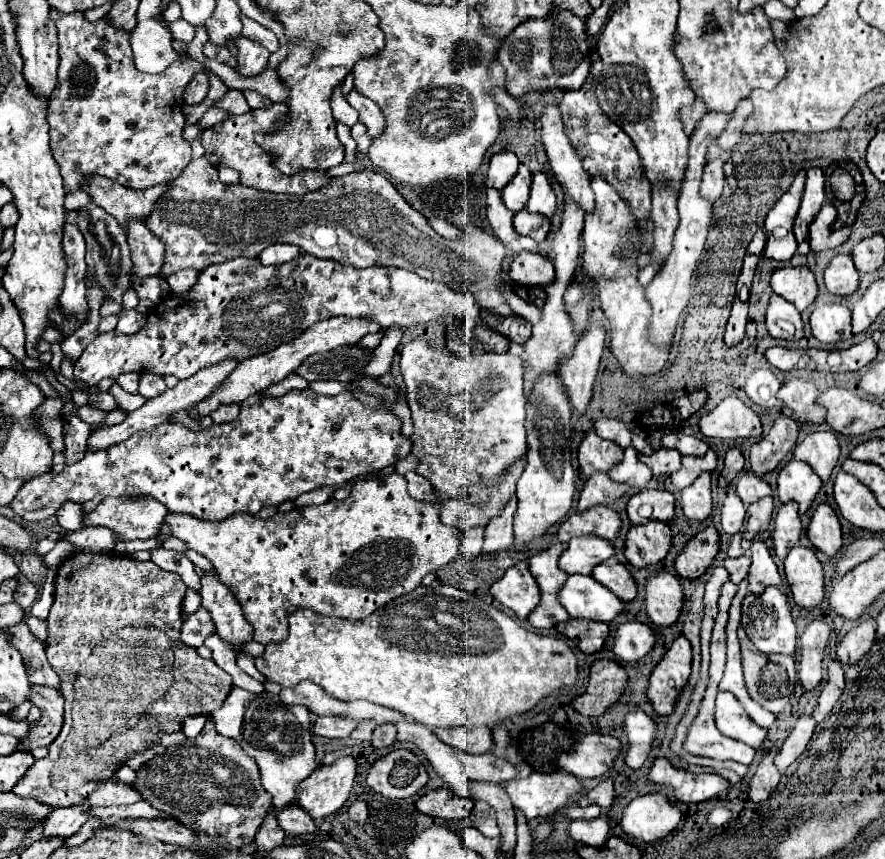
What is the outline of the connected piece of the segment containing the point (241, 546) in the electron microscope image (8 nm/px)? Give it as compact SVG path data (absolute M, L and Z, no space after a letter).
M396 472L382 480L356 480L346 502L332 498L320 506L278 512L268 520L244 512L234 514L224 522L200 522L200 518L188 518L188 514L166 514L164 524L170 528L172 536L180 538L212 562L220 580L240 600L244 616L254 628L252 640L260 644L284 640L288 634L286 616L296 608L312 608L318 614L346 620L362 620L370 616L386 602L420 586L428 572L454 560L464 536L460 530L452 530L440 522L440 506L436 506L436 502L418 502L412 498L408 494L408 480Z

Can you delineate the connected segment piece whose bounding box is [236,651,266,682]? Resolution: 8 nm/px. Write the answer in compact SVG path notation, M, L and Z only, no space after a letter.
M244 651L238 653L236 657L236 663L240 667L240 669L246 672L246 674L248 674L249 676L252 676L255 680L264 682L266 678L258 672L254 662L255 659Z

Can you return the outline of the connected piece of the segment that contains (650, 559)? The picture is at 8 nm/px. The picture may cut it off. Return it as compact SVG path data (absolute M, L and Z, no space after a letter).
M646 522L644 526L632 526L626 534L624 556L636 568L646 568L660 562L672 542L672 532L664 522Z

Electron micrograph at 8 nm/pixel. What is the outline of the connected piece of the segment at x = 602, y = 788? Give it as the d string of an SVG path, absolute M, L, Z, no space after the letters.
M612 778L600 782L598 786L594 786L592 790L588 790L584 796L580 796L578 806L588 806L588 804L598 804L602 808L608 808L612 804L614 798L614 786L612 786Z

